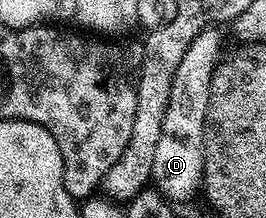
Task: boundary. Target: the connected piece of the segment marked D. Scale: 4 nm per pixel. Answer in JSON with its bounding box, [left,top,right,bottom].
[152,25,222,201]

